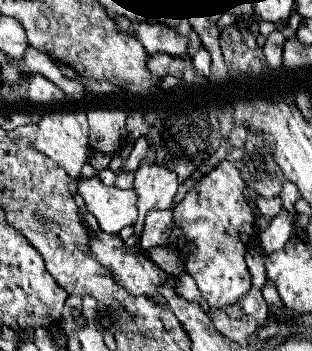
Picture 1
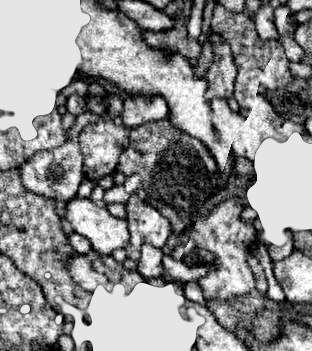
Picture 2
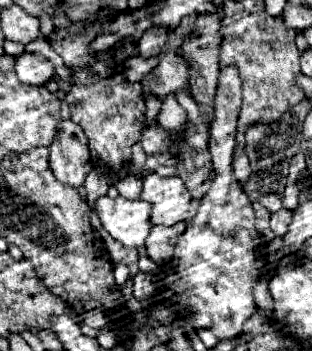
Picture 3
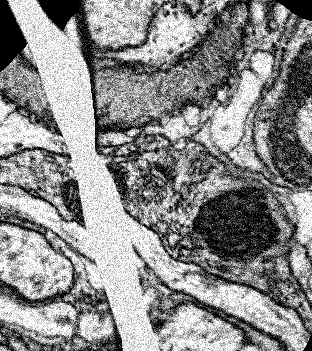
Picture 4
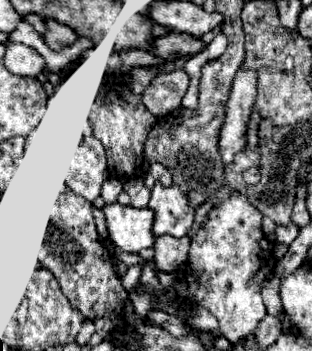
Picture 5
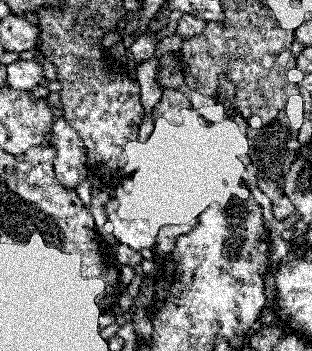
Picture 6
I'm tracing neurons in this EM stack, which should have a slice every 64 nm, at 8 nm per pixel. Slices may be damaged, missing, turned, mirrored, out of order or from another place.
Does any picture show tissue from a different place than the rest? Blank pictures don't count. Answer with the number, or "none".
4

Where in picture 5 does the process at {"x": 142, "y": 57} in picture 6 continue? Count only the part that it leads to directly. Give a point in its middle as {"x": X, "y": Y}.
{"x": 178, "y": 44}

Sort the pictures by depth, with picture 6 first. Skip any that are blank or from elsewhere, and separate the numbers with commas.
6, 3, 5, 1, 2

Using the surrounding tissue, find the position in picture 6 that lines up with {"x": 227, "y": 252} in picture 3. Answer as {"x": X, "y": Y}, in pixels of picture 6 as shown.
{"x": 231, "y": 249}

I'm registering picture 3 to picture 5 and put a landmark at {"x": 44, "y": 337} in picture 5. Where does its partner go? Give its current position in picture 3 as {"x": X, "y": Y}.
{"x": 21, "y": 323}

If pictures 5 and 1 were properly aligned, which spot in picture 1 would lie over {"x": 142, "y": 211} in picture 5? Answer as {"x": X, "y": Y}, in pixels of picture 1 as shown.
{"x": 130, "y": 190}

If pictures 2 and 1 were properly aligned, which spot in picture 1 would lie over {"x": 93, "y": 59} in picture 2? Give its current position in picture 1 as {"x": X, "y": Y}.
{"x": 101, "y": 74}

